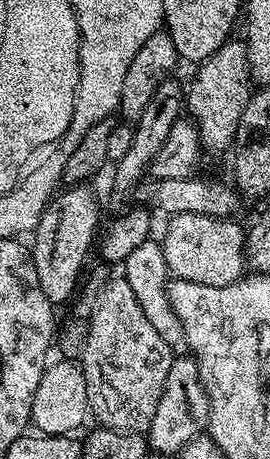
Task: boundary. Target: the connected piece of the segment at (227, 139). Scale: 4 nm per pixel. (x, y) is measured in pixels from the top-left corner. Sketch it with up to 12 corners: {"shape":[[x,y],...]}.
{"shape":[[245,41],[197,63],[184,110],[203,151],[229,151],[252,93]]}

